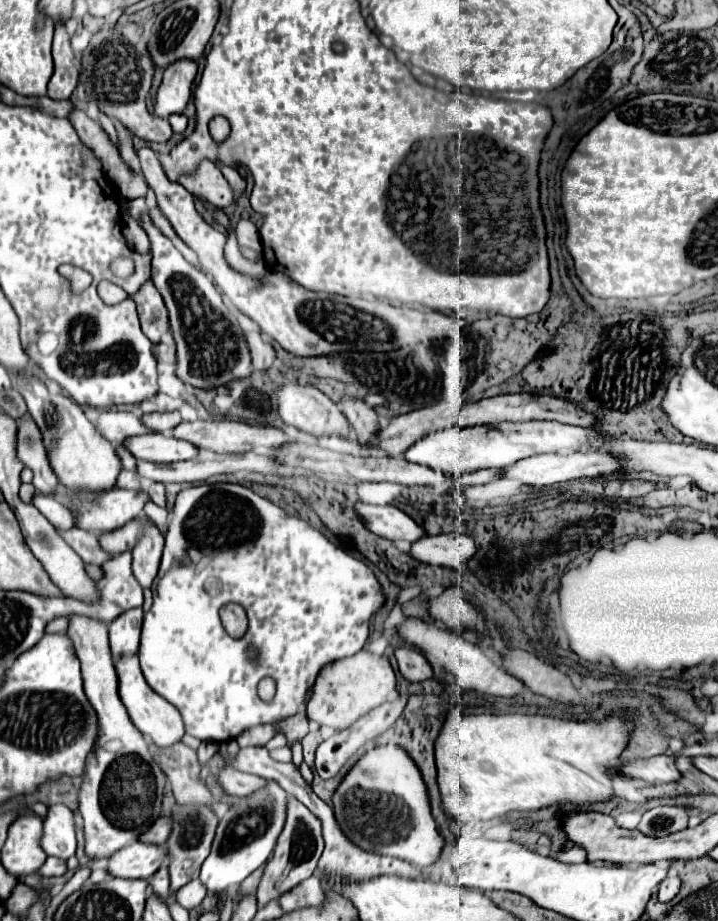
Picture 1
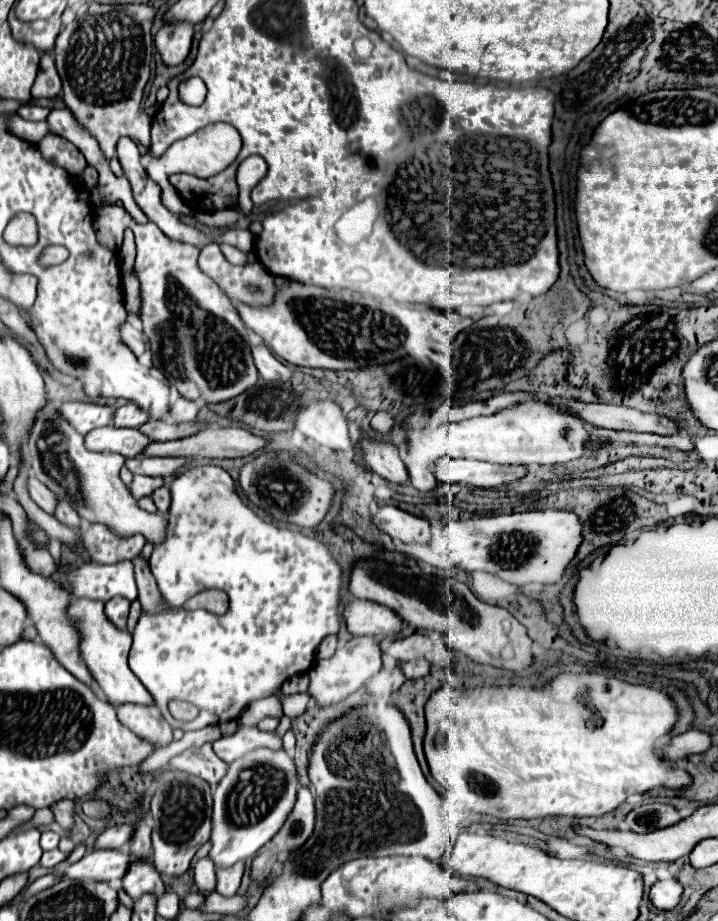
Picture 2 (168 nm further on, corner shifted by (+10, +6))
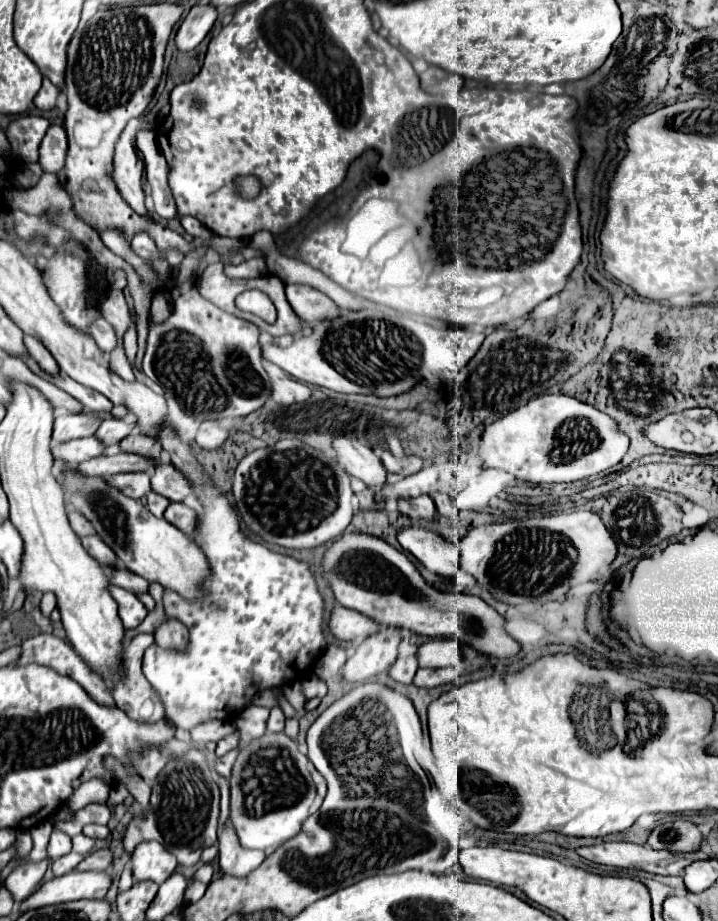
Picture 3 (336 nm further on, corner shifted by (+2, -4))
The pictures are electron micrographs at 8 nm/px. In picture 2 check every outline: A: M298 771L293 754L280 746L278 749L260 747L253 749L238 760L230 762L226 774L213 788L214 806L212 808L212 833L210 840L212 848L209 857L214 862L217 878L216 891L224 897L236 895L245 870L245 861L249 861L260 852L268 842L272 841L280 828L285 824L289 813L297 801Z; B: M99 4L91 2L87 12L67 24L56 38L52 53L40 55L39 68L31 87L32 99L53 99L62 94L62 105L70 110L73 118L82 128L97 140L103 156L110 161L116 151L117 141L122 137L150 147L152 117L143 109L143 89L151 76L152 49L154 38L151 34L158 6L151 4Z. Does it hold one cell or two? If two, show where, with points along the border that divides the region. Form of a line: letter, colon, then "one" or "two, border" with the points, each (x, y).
A: two, border (244, 861), (241, 859), (228, 866), (216, 867)
B: two, border (52, 53), (55, 69), (61, 83), (61, 92)

